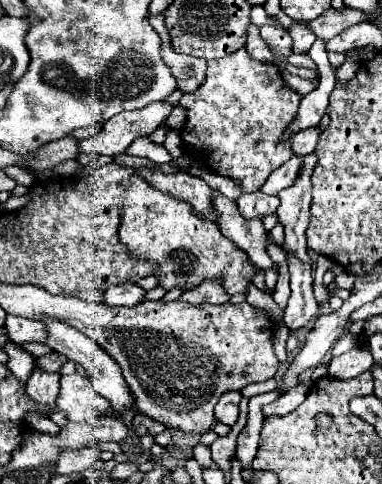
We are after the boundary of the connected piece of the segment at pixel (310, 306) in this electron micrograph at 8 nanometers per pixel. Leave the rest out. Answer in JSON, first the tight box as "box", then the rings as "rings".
{"box":[283,253,319,331],"rings":[[[285,253],[287,263],[289,263],[289,273],[291,273],[291,297],[285,307],[283,323],[295,331],[305,327],[317,313],[319,305],[313,295],[313,275],[311,275],[311,265],[299,261],[295,255]]]}

